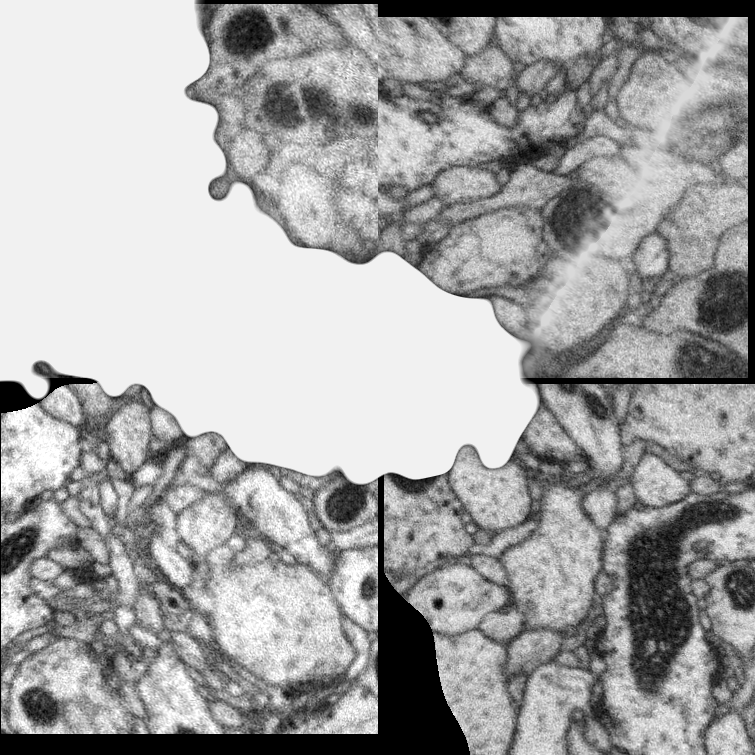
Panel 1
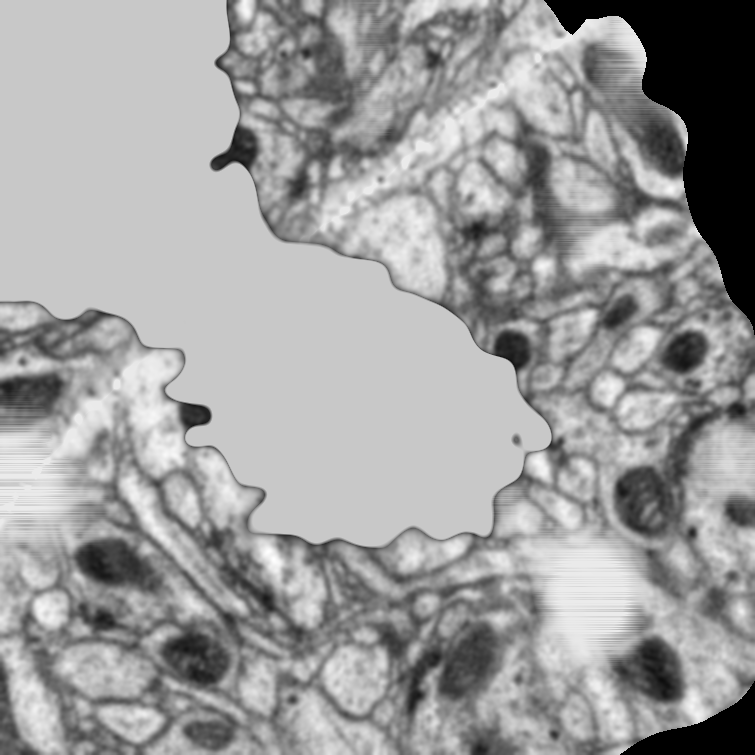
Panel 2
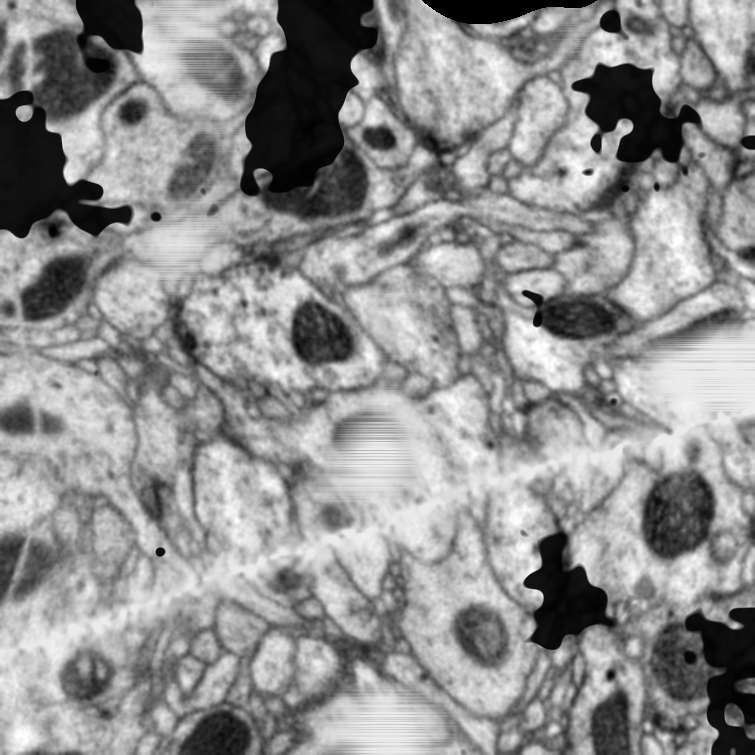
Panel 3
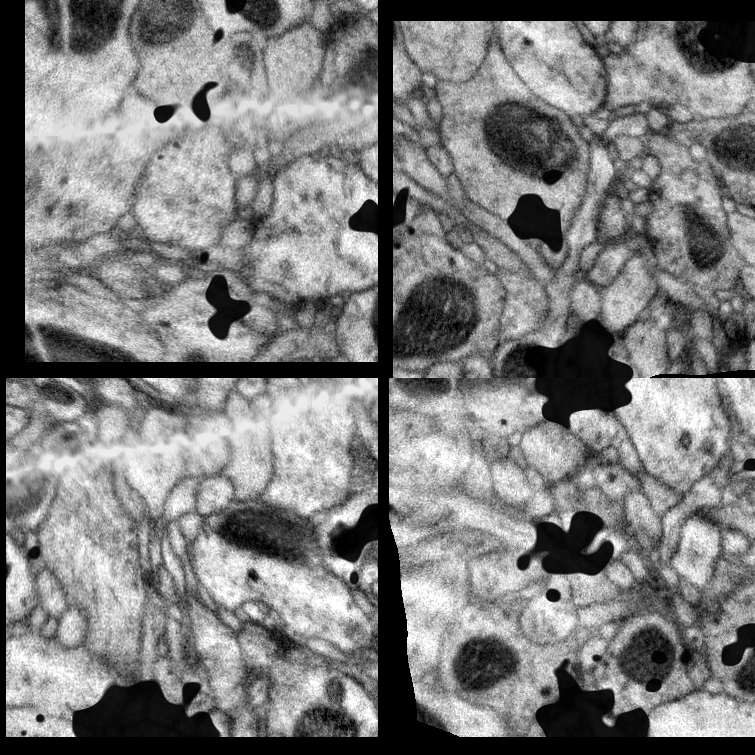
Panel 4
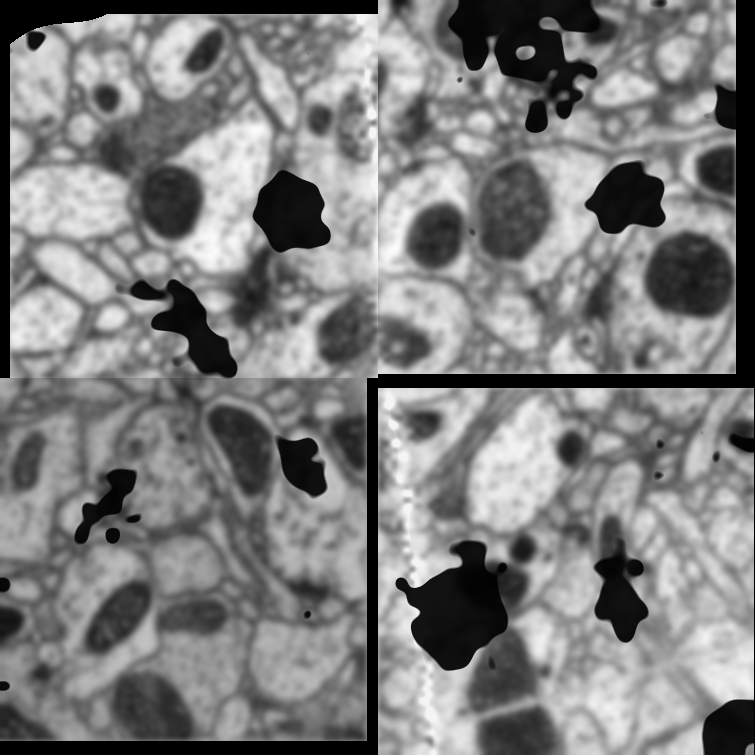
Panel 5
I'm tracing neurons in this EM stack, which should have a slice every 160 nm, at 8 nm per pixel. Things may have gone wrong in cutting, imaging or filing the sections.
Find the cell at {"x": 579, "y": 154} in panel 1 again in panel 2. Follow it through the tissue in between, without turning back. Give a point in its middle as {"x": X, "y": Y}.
{"x": 143, "y": 497}

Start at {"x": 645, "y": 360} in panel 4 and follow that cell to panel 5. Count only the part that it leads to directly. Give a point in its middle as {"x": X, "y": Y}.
{"x": 671, "y": 58}

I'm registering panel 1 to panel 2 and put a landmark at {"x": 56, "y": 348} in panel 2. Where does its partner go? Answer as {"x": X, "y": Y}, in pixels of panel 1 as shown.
{"x": 615, "y": 588}

